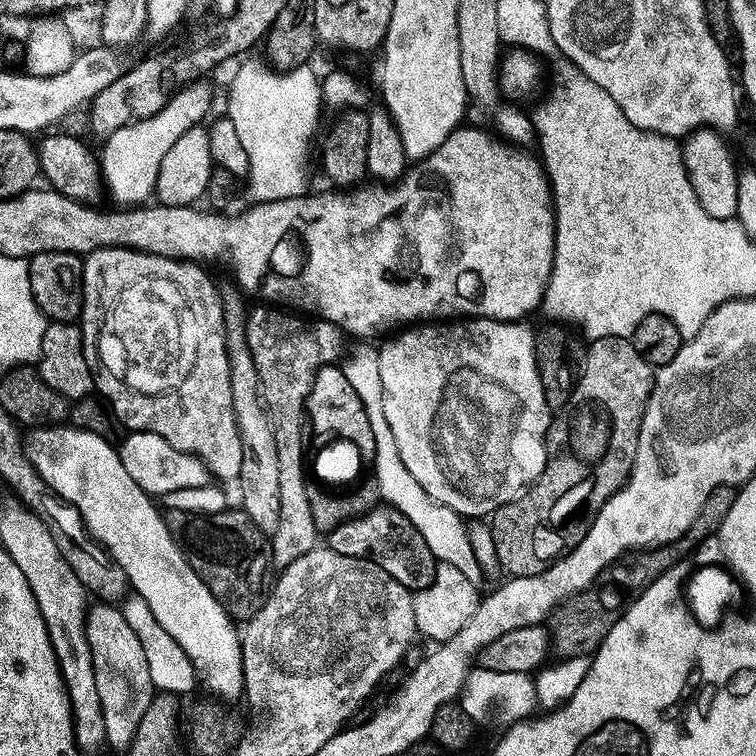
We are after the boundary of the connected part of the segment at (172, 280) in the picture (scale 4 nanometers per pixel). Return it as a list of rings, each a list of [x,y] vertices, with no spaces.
[[[96,248],[83,257],[84,261],[84,305],[80,307],[80,330],[84,334],[84,351],[90,354],[94,365],[94,388],[99,395],[112,403],[114,414],[125,429],[133,432],[153,432],[164,436],[170,446],[183,452],[191,452],[207,466],[217,481],[239,481],[242,470],[242,442],[234,414],[234,398],[230,394],[230,362],[224,336],[224,301],[221,289],[212,284],[192,284],[192,276],[184,272],[185,261],[171,256],[155,256],[139,252],[135,248]]]

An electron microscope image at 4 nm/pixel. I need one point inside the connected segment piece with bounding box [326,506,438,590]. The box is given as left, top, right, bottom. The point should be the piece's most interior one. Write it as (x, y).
(383, 535)

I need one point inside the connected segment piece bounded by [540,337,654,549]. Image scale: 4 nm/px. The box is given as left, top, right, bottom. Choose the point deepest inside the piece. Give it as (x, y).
(602, 416)

